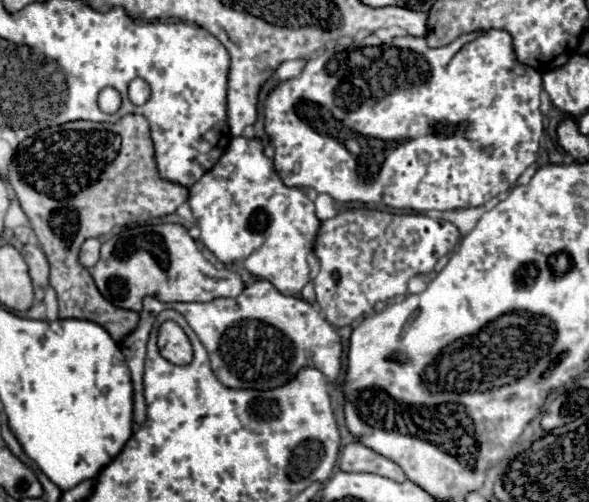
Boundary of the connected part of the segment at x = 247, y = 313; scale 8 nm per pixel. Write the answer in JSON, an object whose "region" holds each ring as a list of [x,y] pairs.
{"region":[[[256,281],[252,285],[248,285],[236,299],[226,299],[226,297],[218,297],[206,303],[162,303],[156,301],[154,297],[146,297],[144,299],[144,309],[140,313],[140,325],[120,343],[120,349],[126,357],[126,363],[130,367],[132,373],[132,383],[134,383],[134,421],[138,425],[142,425],[146,421],[146,403],[144,403],[144,389],[142,389],[142,373],[144,373],[144,357],[146,357],[146,343],[148,343],[148,335],[152,329],[152,323],[156,319],[156,315],[164,309],[176,309],[178,313],[184,315],[184,319],[188,321],[188,325],[194,329],[194,333],[200,337],[202,345],[206,347],[208,355],[210,355],[210,363],[212,363],[212,371],[218,377],[218,381],[230,389],[274,389],[276,385],[286,385],[288,381],[292,381],[292,377],[296,377],[296,373],[304,367],[316,367],[324,373],[328,385],[334,385],[338,375],[340,375],[340,367],[342,367],[342,341],[340,335],[336,331],[334,325],[330,325],[324,315],[308,301],[300,299],[300,297],[288,297],[282,295],[270,281]]]}

